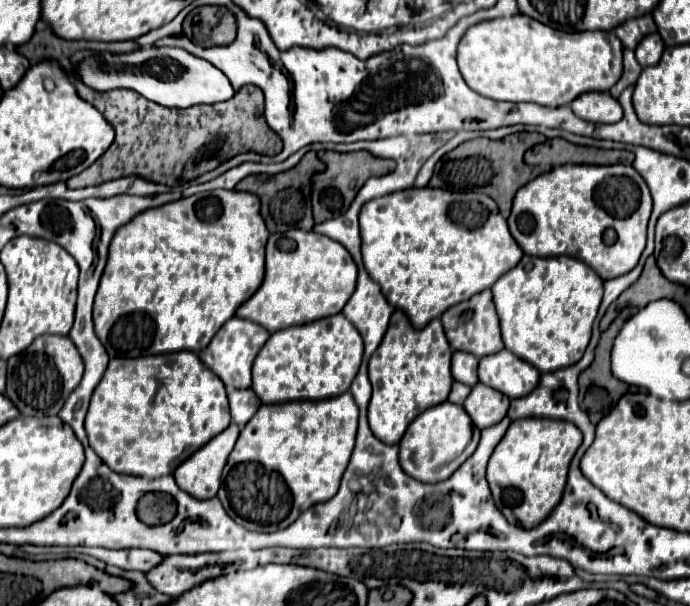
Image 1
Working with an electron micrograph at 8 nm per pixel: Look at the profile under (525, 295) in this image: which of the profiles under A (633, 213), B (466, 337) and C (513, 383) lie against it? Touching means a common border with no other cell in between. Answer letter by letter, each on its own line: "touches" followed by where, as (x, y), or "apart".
A: touches (568, 256)
B: touches (497, 317)
C: touches (523, 359)

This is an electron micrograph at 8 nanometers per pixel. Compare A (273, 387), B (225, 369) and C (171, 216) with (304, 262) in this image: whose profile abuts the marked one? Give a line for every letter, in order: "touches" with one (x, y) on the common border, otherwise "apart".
A: touches (305, 322)
B: touches (253, 322)
C: touches (262, 279)

